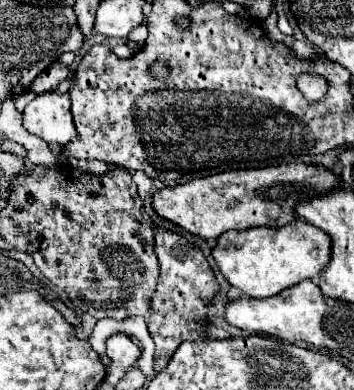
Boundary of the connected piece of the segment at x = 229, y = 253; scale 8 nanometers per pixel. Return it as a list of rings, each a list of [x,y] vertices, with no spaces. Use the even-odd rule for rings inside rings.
[[[296,218],[284,228],[248,228],[240,232],[224,232],[218,238],[212,256],[224,278],[246,298],[276,296],[302,280],[318,278],[332,258],[332,240],[312,224]]]

